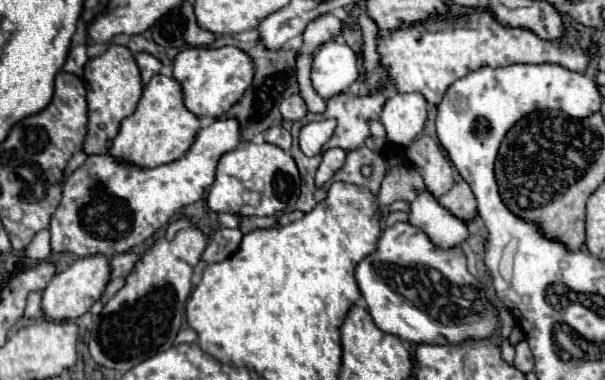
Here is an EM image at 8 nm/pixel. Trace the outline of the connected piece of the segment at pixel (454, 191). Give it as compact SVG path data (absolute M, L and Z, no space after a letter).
M466 181L454 183L454 187L444 197L438 197L438 203L466 223L478 215L476 213L476 197Z

